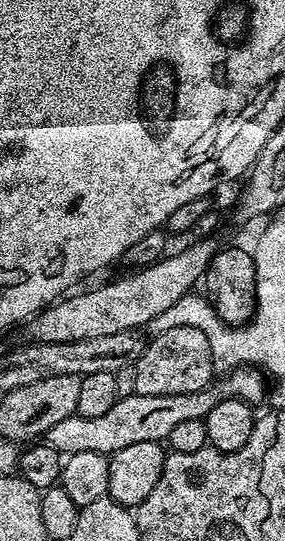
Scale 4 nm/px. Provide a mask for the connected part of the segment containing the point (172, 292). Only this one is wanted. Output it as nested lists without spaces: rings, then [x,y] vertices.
[[[211,239],[195,240],[199,241],[185,246],[180,253],[165,255],[157,263],[129,271],[125,277],[119,277],[108,285],[99,285],[88,293],[75,291],[54,305],[48,305],[26,322],[26,340],[31,343],[65,343],[77,339],[97,339],[97,335],[117,335],[117,331],[139,331],[144,328],[142,325],[150,326],[161,311],[173,307],[177,299],[192,292],[195,284],[204,280],[217,245]]]

